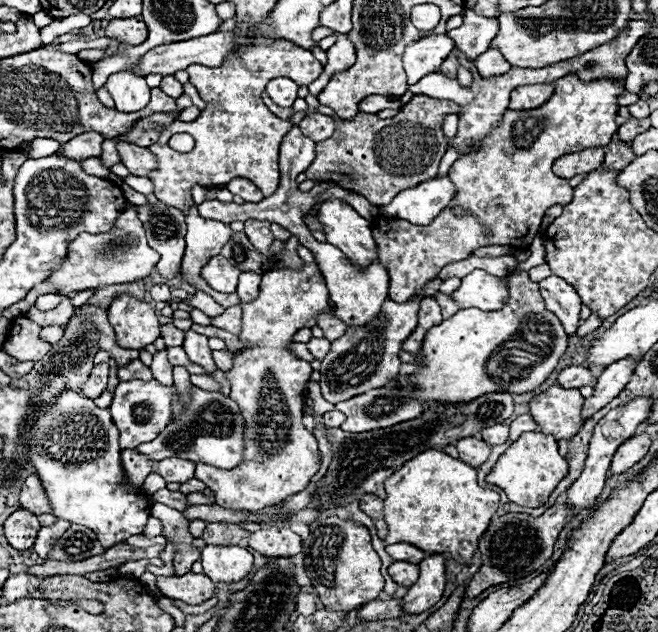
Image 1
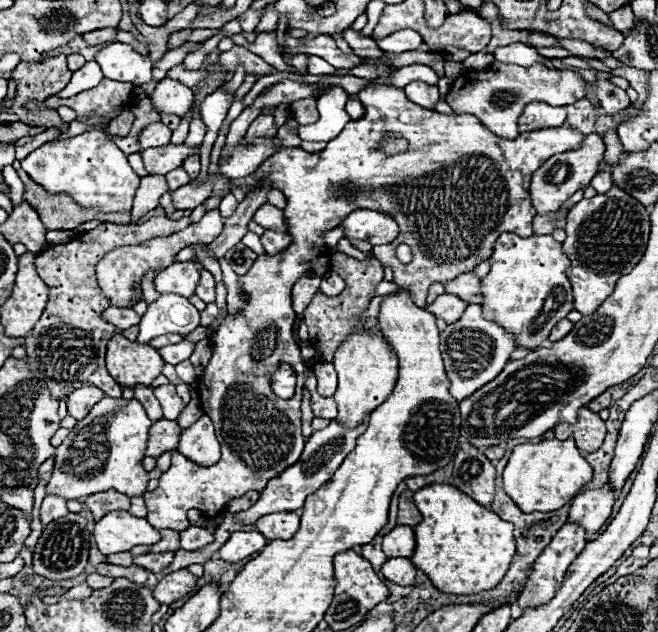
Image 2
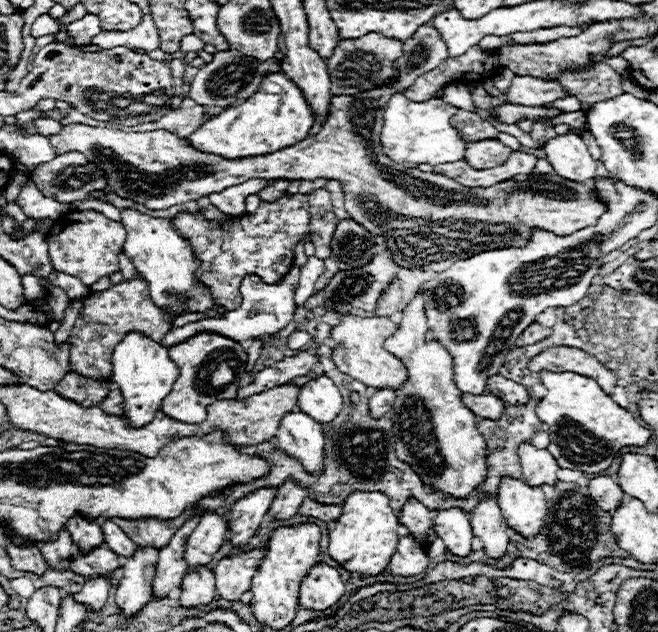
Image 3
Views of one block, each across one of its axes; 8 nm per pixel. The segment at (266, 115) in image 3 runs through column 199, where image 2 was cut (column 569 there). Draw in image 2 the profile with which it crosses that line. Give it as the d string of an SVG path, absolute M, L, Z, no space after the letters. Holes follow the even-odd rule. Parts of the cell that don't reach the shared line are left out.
M386 84L368 86L360 90L357 96L366 114L360 120L348 122L346 128L334 140L330 140L326 150L322 150L320 154L310 154L310 152L304 152L302 148L280 150L272 154L254 174L228 182L230 188L244 186L244 192L248 192L258 184L258 180L266 178L272 188L282 190L286 196L284 216L290 226L290 236L294 238L294 242L276 256L260 256L254 262L254 266L244 276L240 276L246 308L238 316L228 316L220 324L220 328L210 336L212 358L198 382L198 394L200 394L204 412L214 422L216 436L222 444L222 458L218 464L204 467L173 451L170 467L160 476L158 488L142 496L148 508L146 518L158 530L162 528L172 528L178 532L186 530L188 526L186 514L196 506L206 506L198 510L204 512L206 516L216 516L218 512L224 510L226 500L238 498L240 494L246 494L250 490L262 492L270 478L276 478L282 470L298 462L304 448L304 436L300 430L300 398L302 398L302 388L306 380L306 374L304 374L306 364L302 362L300 348L294 340L296 312L292 310L292 286L306 272L328 272L330 250L322 240L322 234L326 230L336 228L350 212L358 208L390 214L400 226L400 234L396 238L398 242L384 244L382 252L378 252L376 258L382 262L382 266L392 268L394 282L412 294L412 300L416 306L424 308L428 288L434 282L446 282L450 278L456 278L458 274L470 272L478 262L488 260L492 254L494 242L502 232L516 232L518 236L534 234L532 218L536 216L536 210L528 196L528 184L532 174L550 156L578 148L584 138L582 132L572 130L568 126L560 126L560 128L542 128L534 132L524 132L516 140L504 140L492 134L490 130L486 130L486 126L482 126L482 122L470 114L446 116L434 110L426 110L422 106L412 104L406 98L404 90L392 88ZM384 132L402 134L402 138L410 142L408 150L396 156L384 156L382 152L378 152L378 142L382 140ZM398 244L408 244L412 248L414 258L410 264L398 262L396 258ZM280 364L288 364L292 366L294 372L298 372L296 394L290 400L278 398L270 388L272 376Z

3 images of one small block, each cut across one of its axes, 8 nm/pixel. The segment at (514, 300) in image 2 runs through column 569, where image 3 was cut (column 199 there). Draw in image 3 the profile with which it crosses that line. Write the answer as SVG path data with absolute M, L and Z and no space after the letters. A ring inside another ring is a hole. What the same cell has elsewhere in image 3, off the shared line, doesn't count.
M122 210L122 224L128 232L124 242L124 254L134 262L140 276L146 280L152 302L168 310L172 314L188 314L188 312L208 312L208 310L222 310L216 306L210 288L206 288L198 278L196 270L200 268L200 260L194 256L192 244L182 238L170 220L166 218L150 218L136 210Z

